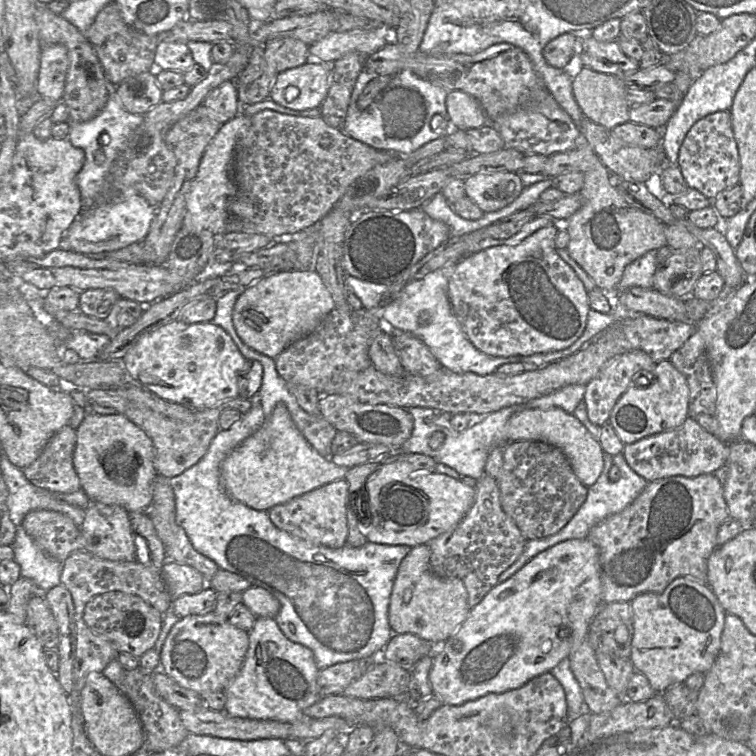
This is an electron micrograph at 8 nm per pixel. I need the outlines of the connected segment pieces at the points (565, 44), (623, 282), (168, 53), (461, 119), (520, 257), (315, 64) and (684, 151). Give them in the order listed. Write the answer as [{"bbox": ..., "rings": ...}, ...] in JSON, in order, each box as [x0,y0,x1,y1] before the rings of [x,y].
[{"bbox":[543,32,580,80],"rings":[[[572,32],[564,33],[550,42],[543,49],[543,56],[547,63],[555,68],[567,70],[573,80],[579,73],[580,65],[575,62],[575,37]]]},{"bbox":[617,250,658,293],"rings":[[[651,250],[630,263],[624,270],[617,291],[621,293],[632,287],[653,288],[653,277],[658,267],[657,250]]]},{"bbox":[153,40,195,73],"rings":[[[160,40],[155,50],[153,69],[184,73],[195,64],[185,42]]]},{"bbox":[446,90,490,131],"rings":[[[460,90],[448,92],[446,109],[452,128],[457,130],[466,131],[490,124],[478,100]]]},{"bbox":[448,222,589,357],"rings":[[[554,222],[541,228],[531,236],[524,239],[517,245],[499,245],[488,249],[469,254],[459,260],[456,264],[448,285],[448,299],[451,304],[452,312],[459,321],[462,330],[469,341],[479,351],[494,357],[528,357],[534,354],[560,351],[570,347],[583,334],[589,313],[588,292],[583,283],[577,277],[573,269],[562,260],[557,253],[555,239],[559,230],[559,223]]]},{"bbox":[269,60,331,111],"rings":[[[317,60],[279,73],[269,94],[277,104],[303,111],[318,108],[331,83],[331,64]]]},{"bbox":[678,111,740,201],"rings":[[[719,111],[697,121],[687,133],[678,155],[687,185],[714,201],[718,194],[740,181],[740,159],[730,111]]]}]

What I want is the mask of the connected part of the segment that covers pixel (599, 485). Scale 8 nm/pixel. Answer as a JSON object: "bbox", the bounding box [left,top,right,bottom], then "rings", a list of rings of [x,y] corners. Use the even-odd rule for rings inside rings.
{"bbox":[498,453,648,583],"rings":[[[623,453],[613,456],[613,461],[604,458],[604,465],[602,472],[597,479],[597,481],[589,486],[587,489],[587,496],[584,503],[580,506],[578,511],[569,520],[569,522],[561,528],[557,533],[540,539],[527,540],[525,548],[519,558],[503,573],[500,574],[498,578],[498,583],[504,582],[520,568],[522,568],[528,561],[530,561],[538,553],[548,549],[549,547],[566,540],[570,539],[582,539],[588,536],[589,531],[593,526],[607,518],[612,514],[616,514],[623,509],[625,509],[629,504],[631,504],[638,495],[647,486],[648,481],[643,477],[639,476],[634,472],[627,464]],[[616,465],[620,471],[620,477],[617,481],[610,481],[608,473],[610,467]]]}

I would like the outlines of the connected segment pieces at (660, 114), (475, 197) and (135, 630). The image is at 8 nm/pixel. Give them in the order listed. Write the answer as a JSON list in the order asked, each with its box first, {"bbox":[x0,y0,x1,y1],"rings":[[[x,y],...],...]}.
[{"bbox":[629,98,678,128],"rings":[[[656,98],[648,104],[631,106],[629,109],[629,119],[631,122],[652,128],[664,128],[677,110],[678,104],[670,100]]]},{"bbox":[465,173,524,213],"rings":[[[478,173],[465,179],[465,193],[484,213],[498,211],[518,198],[524,186],[520,173]]]},{"bbox":[84,591,163,658],"rings":[[[119,591],[93,597],[84,610],[84,619],[91,631],[108,640],[120,653],[129,653],[140,658],[155,647],[162,627],[163,614],[141,597]]]}]

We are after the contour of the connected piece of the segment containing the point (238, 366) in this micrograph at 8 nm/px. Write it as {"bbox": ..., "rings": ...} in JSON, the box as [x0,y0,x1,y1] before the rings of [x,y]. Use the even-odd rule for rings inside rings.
{"bbox":[122,321,248,410],"rings":[[[171,321],[143,334],[122,358],[128,376],[142,388],[161,399],[184,405],[193,410],[204,410],[238,396],[239,374],[248,370],[248,360],[240,353],[230,335],[212,322],[188,324]]]}

